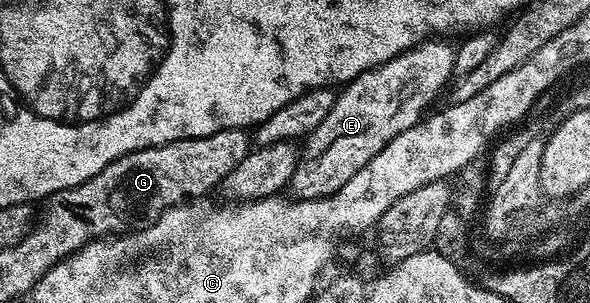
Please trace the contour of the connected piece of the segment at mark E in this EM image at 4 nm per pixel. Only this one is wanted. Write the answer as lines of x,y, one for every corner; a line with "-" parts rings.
426,40
348,83
340,91
342,94
334,97
331,112
323,116
323,124
304,139
288,189
294,190
298,199
326,198
339,192
339,188
343,188
343,184
363,168
363,164
383,152
395,136
407,132
407,128
421,121
430,109
428,106
440,96
441,89
450,85
449,78
454,77
455,50
445,42
448,41

